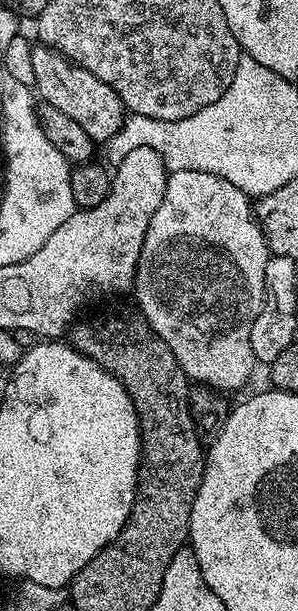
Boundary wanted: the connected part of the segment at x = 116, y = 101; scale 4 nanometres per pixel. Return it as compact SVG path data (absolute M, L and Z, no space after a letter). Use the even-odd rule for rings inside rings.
M42 44L33 45L34 93L58 111L69 116L96 144L106 144L123 126L123 98L105 80L97 80L93 72L75 65L61 52Z

